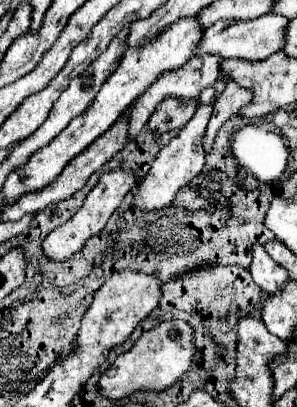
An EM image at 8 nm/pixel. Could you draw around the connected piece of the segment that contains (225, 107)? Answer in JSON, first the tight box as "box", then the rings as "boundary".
{"box":[203,83,253,153],"boundary":[[[233,83],[225,85],[223,93],[219,95],[219,99],[213,105],[213,113],[211,113],[211,119],[209,119],[207,129],[205,129],[205,136],[203,138],[205,153],[211,151],[215,135],[221,129],[221,125],[225,121],[229,121],[231,117],[235,117],[251,101],[251,97],[253,97],[253,93],[241,89],[239,85],[233,85]]]}

